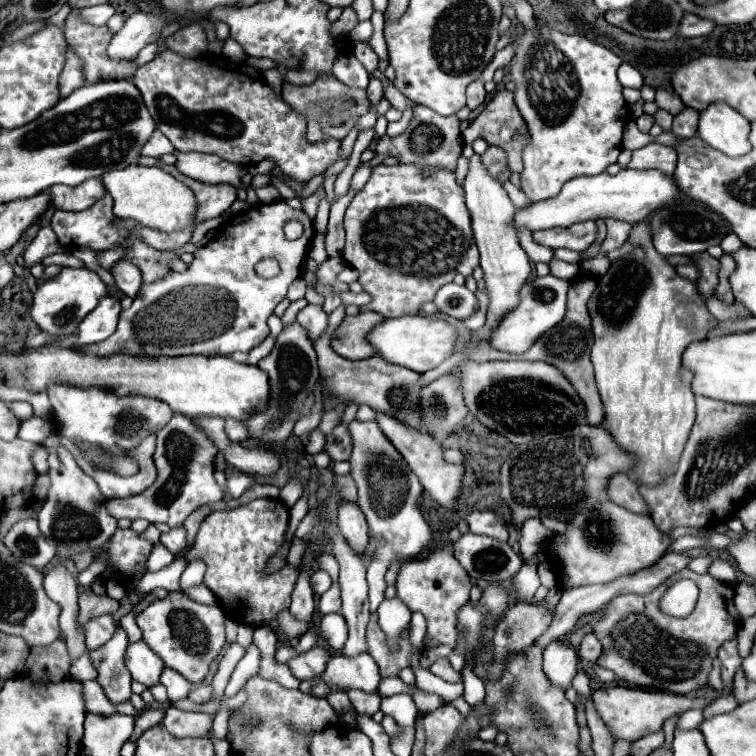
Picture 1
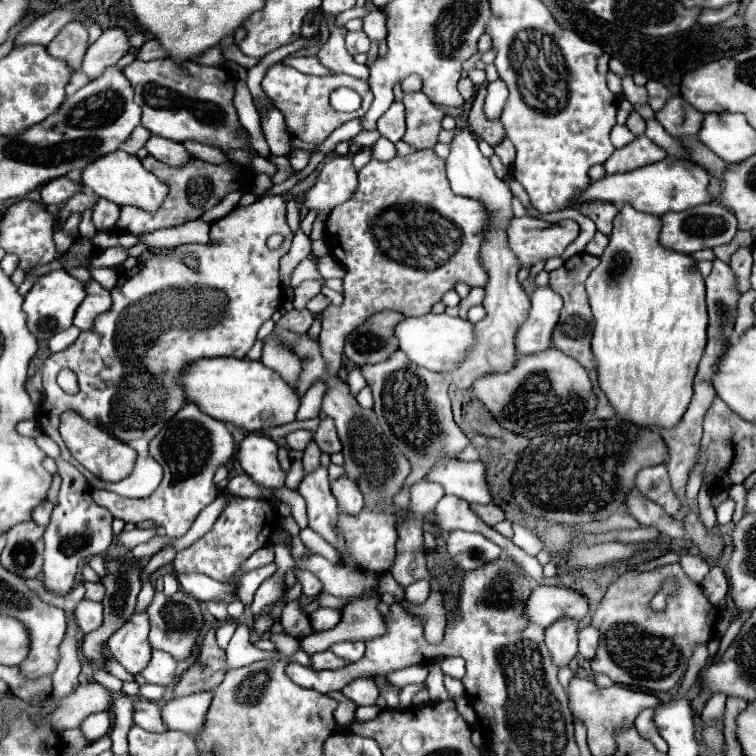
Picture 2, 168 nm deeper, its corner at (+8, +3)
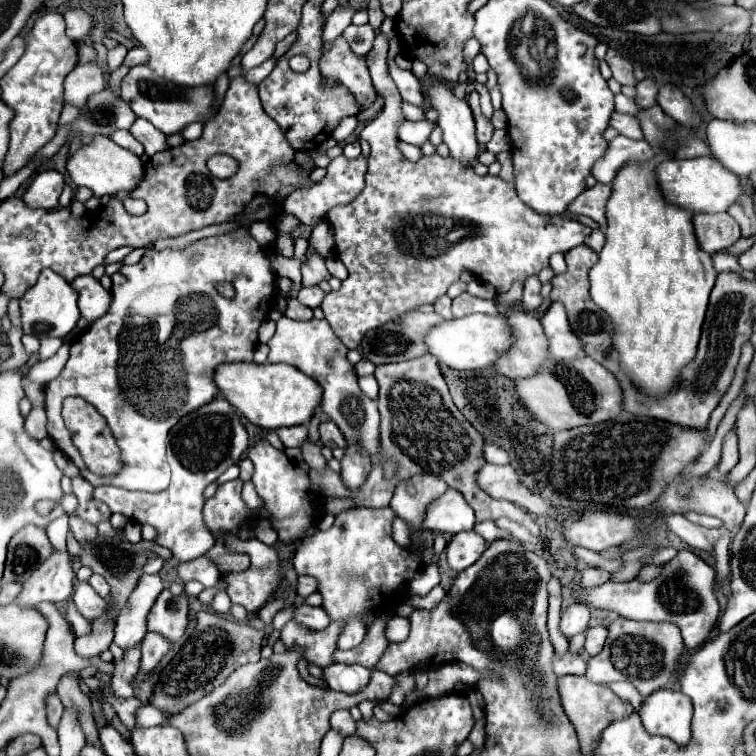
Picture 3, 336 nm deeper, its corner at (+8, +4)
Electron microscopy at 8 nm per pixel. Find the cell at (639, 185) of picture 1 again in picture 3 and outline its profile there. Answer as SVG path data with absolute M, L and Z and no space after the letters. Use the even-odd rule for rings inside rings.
M690 158L690 160L666 160L656 168L656 178L660 184L660 190L664 198L672 204L678 204L694 214L708 212L728 212L730 206L740 202L740 196L744 194L742 182L736 174L728 172L716 158Z

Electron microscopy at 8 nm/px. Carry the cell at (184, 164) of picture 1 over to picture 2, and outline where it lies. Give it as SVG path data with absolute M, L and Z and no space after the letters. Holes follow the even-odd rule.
M152 135L148 139L148 145L146 145L148 153L152 157L156 157L158 161L164 161L166 165L172 165L172 167L180 167L180 165L186 165L188 161L192 161L192 153L186 151L186 147L182 143L176 143L176 141L168 141L164 137L158 137L158 135Z

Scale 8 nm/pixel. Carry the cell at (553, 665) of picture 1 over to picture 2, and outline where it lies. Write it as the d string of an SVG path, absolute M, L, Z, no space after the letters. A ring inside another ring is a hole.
M560 619L546 629L546 647L556 667L564 667L576 657L576 633L578 625L574 619Z

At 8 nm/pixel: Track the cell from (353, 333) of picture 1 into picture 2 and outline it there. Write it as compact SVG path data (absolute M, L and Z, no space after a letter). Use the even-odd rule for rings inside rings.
M380 311L368 317L358 329L354 329L354 345L352 335L346 337L344 355L352 365L380 363L388 359L396 351L396 339L392 337L392 329L400 323L404 315L396 311Z

